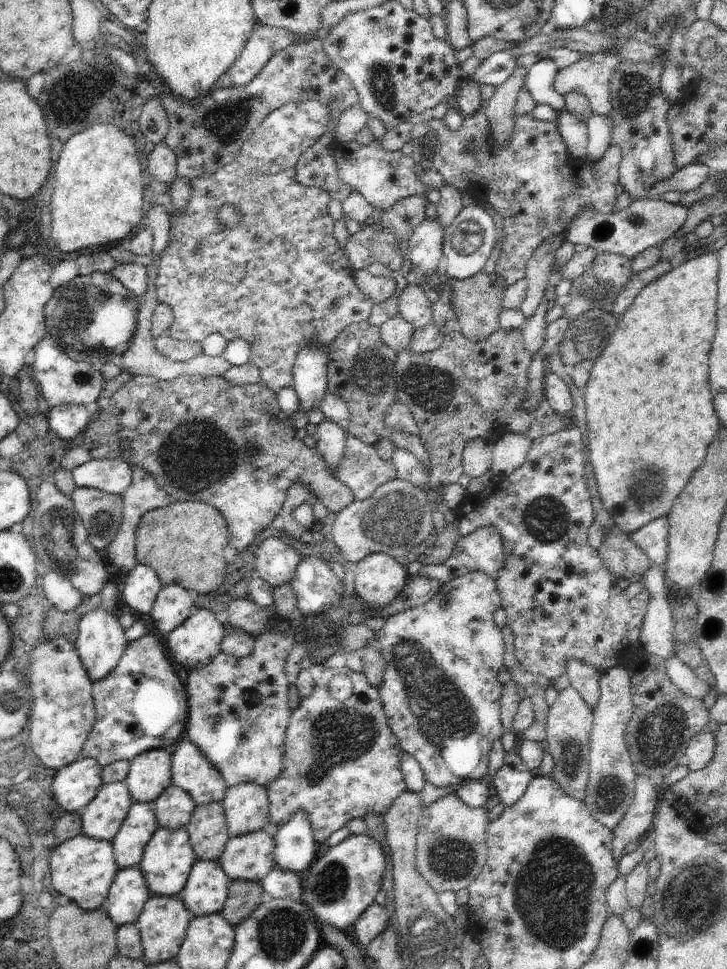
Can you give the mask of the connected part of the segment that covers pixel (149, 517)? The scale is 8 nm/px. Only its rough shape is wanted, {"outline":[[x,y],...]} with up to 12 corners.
{"outline":[[172,501],[142,517],[135,559],[162,589],[224,582],[228,523]]}

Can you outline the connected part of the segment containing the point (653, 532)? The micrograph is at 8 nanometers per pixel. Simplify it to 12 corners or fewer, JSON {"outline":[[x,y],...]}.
{"outline":[[663,516],[630,535],[653,566],[667,561],[669,520]]}

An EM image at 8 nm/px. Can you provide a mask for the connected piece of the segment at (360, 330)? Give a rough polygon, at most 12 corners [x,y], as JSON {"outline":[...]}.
{"outline":[[368,321],[328,345],[329,393],[372,445],[398,404],[399,351]]}

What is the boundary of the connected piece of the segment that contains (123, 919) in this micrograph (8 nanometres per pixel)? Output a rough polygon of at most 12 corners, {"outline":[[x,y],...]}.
{"outline":[[139,867],[116,873],[102,907],[134,924],[151,895]]}

